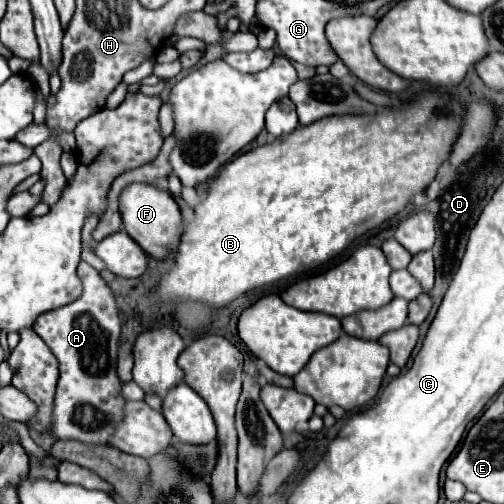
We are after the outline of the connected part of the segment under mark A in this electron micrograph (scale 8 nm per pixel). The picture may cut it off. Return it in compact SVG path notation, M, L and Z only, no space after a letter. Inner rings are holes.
M86 262L78 264L84 292L72 304L42 314L34 330L48 344L60 364L60 380L54 400L52 436L58 440L80 440L94 446L108 444L120 418L124 418L122 382L116 374L116 352L122 320L114 292L102 276Z

